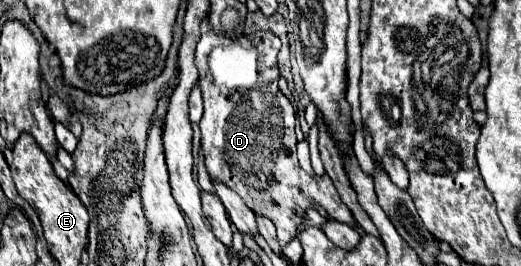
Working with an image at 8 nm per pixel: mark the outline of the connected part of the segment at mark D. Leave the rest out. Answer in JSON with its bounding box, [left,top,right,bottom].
[196,17,356,247]

